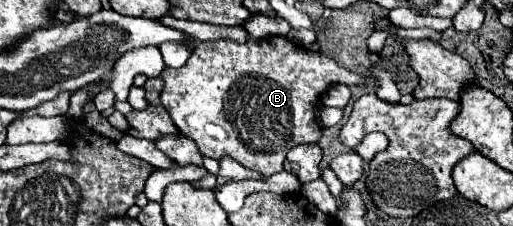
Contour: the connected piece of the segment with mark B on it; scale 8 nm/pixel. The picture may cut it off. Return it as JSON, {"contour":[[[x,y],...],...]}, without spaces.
{"contour":[[[269,36],[259,40],[249,38],[245,44],[227,40],[201,42],[185,66],[179,70],[165,68],[161,76],[165,80],[165,88],[161,92],[163,106],[167,108],[179,132],[191,138],[203,156],[215,160],[231,156],[241,166],[263,176],[273,176],[283,170],[285,156],[293,146],[313,144],[321,138],[321,130],[315,124],[313,106],[331,84],[363,84],[367,80],[361,74],[341,68],[329,56],[309,52],[307,48],[293,44],[285,36]]]}

